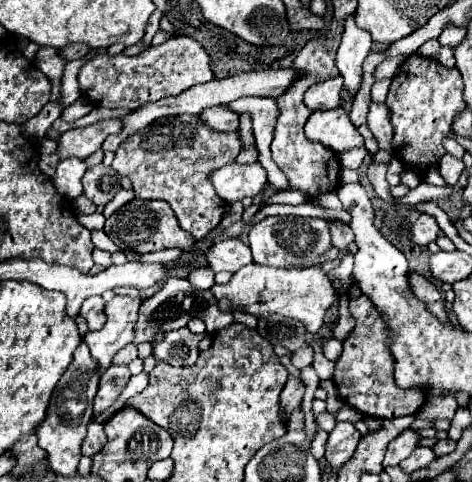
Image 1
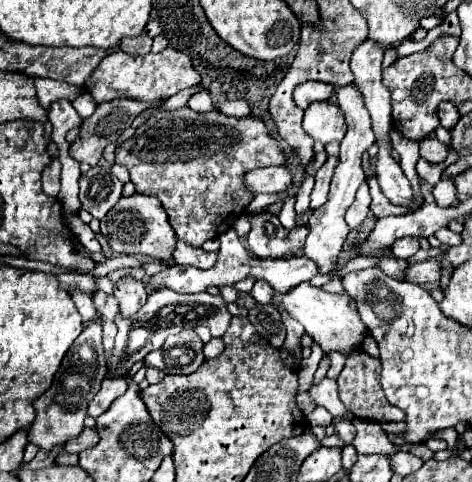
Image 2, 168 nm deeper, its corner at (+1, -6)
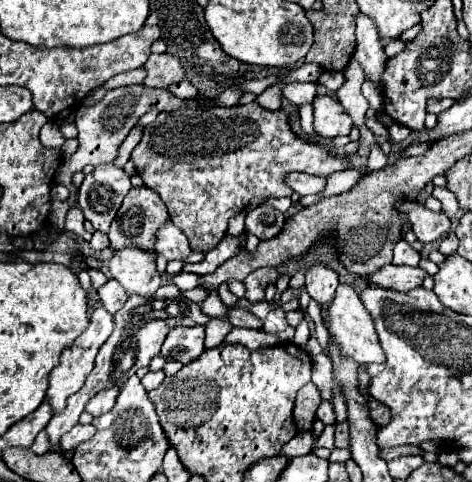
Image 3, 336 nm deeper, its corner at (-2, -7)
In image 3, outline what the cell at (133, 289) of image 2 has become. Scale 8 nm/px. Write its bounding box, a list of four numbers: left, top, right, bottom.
[109,248,163,296]

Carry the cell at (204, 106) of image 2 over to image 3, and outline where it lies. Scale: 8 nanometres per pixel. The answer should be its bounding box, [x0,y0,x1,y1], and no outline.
[167,80,197,100]

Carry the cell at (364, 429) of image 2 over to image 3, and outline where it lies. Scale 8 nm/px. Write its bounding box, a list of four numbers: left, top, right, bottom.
[335,422,349,448]

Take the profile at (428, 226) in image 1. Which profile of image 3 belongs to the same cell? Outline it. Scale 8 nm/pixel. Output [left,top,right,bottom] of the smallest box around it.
[393,240,419,266]

